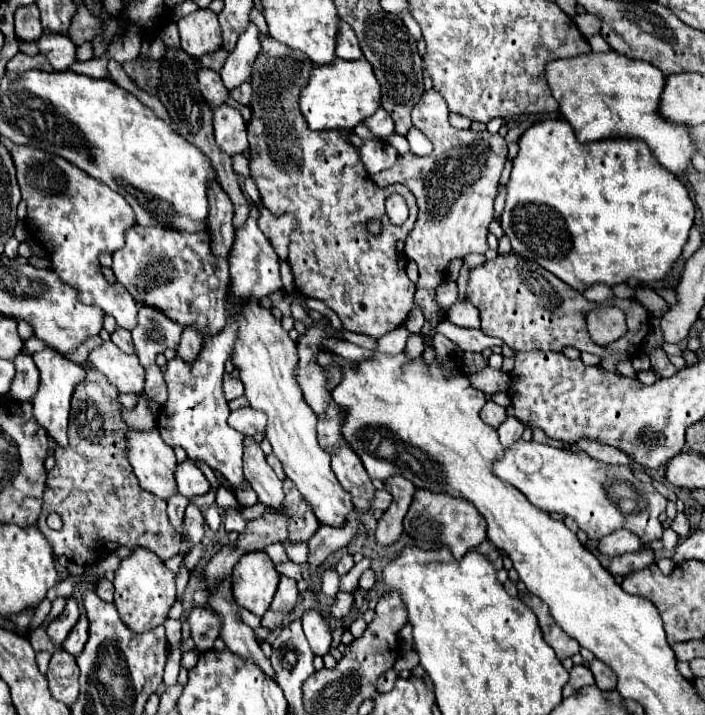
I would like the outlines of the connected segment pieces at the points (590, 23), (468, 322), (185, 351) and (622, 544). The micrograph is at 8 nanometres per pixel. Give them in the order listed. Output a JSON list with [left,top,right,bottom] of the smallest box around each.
[[574,13,601,38],[446,302,480,328],[178,326,202,362],[598,530,646,558]]

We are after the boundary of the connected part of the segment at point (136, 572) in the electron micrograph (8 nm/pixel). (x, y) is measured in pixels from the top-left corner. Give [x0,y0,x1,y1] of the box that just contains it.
[114,546,176,632]

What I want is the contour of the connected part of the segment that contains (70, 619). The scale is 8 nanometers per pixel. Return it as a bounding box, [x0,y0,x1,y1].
[48,598,78,646]

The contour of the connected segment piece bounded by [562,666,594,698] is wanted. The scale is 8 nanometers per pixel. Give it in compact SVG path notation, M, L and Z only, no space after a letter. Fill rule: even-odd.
M574 666L574 668L570 670L570 680L568 680L568 684L564 686L562 696L564 696L564 698L566 698L566 696L572 696L578 688L590 686L590 684L594 684L592 672L590 672L586 666Z

